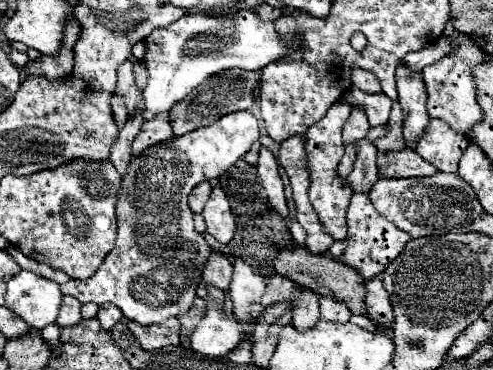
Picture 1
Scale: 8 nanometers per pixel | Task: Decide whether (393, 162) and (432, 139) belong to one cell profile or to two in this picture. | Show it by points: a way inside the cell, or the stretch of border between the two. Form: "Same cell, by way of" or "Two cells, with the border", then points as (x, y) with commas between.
Two cells, with the border (414, 150), (420, 157), (423, 157), (423, 160), (426, 160), (428, 161), (428, 163), (434, 165), (434, 167), (438, 169), (439, 172)

